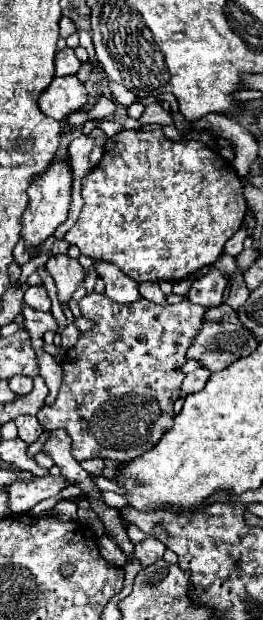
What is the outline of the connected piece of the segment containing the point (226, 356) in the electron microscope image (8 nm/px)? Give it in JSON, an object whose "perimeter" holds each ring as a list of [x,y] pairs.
{"perimeter":[[[204,321],[200,333],[194,339],[194,347],[190,347],[190,351],[188,351],[188,359],[198,359],[210,371],[222,371],[224,367],[232,365],[240,357],[242,357],[242,353],[232,351],[232,323],[210,323],[210,321]]]}

